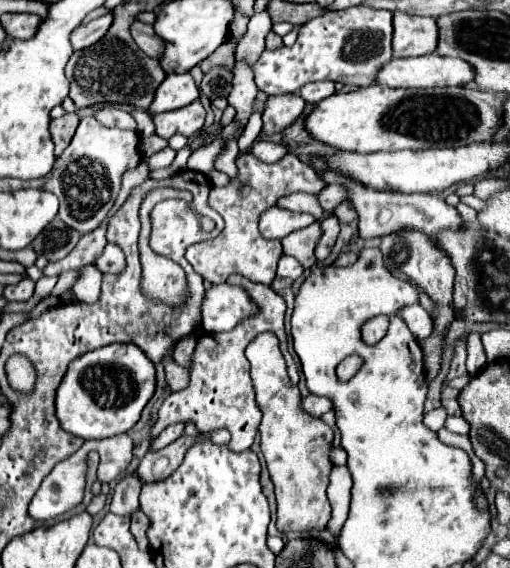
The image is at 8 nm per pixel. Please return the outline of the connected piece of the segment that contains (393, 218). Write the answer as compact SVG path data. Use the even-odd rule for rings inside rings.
M332 171L320 173L320 177L326 183L344 183L348 187L350 203L360 215L360 237L364 239L382 237L400 229L416 229L432 235L434 231L446 231L446 227L462 227L462 223L466 223L458 215L458 209L448 205L440 195L406 195L406 193L392 193L392 191L374 191Z

